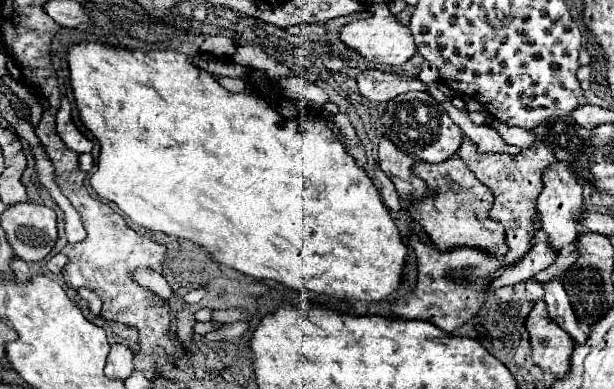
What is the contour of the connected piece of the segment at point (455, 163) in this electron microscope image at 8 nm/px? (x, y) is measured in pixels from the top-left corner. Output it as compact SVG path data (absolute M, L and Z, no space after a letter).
M453 156L439 164L417 162L415 174L419 174L429 186L435 186L435 190L439 190L435 198L425 198L423 202L409 206L413 220L417 220L425 228L431 242L439 250L445 252L445 250L469 246L469 248L479 248L495 258L501 258L509 252L503 224L495 222L489 216L489 210L493 206L491 190L485 184L481 184L475 178L475 174L471 174L471 170L467 170L467 164L461 158Z

